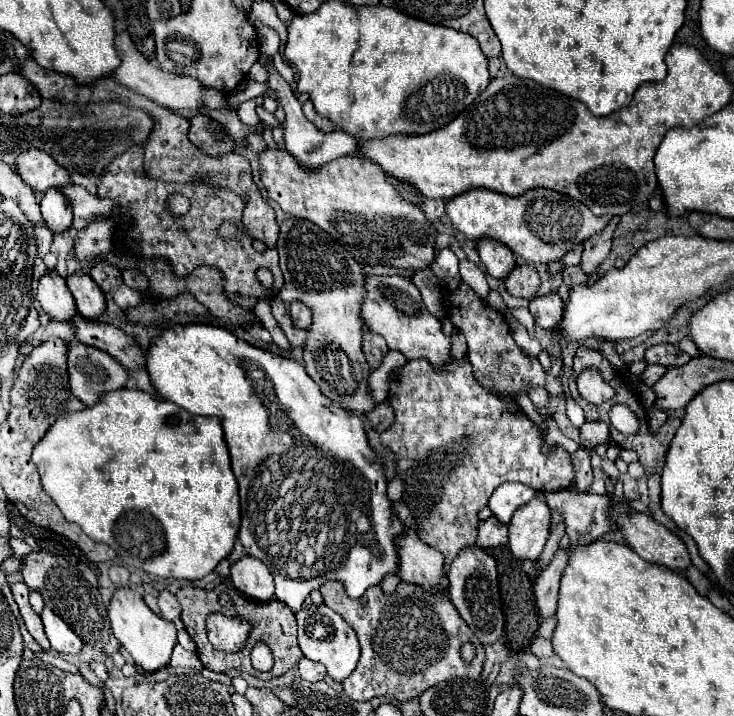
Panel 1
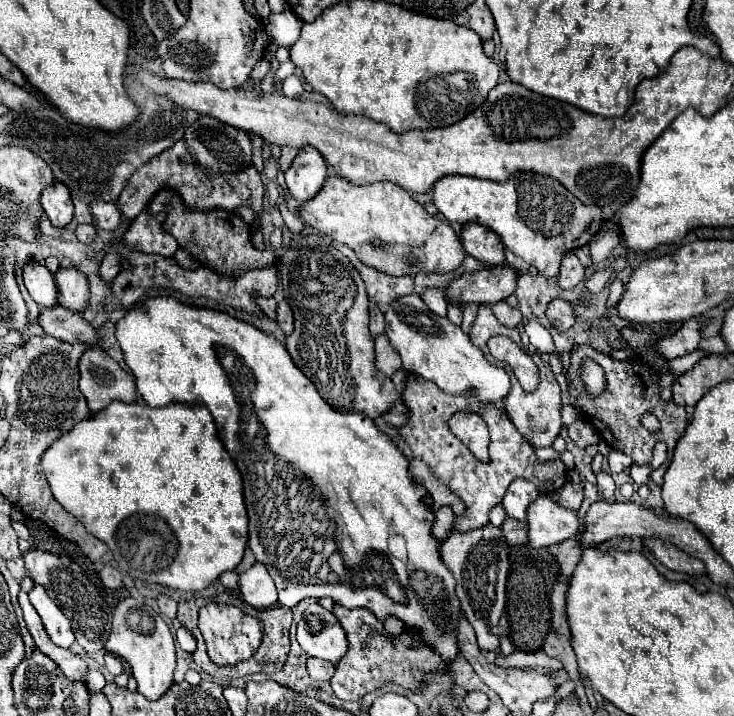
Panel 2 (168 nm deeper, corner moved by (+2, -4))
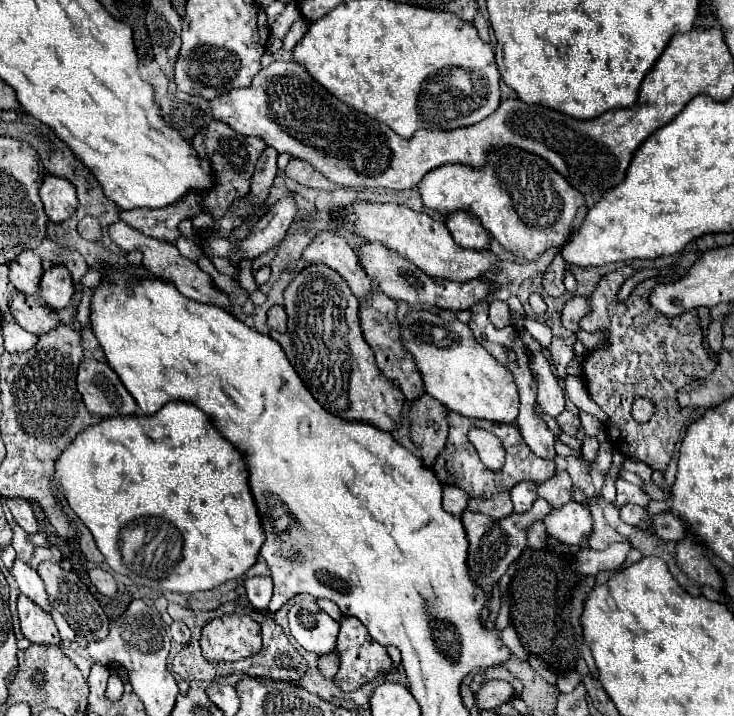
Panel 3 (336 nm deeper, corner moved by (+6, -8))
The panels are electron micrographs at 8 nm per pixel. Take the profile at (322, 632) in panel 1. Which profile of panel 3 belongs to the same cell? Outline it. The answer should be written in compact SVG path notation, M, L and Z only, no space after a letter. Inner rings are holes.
M314 600L294 604L288 612L288 620L292 636L308 652L322 656L334 650L340 626L324 610L320 610Z

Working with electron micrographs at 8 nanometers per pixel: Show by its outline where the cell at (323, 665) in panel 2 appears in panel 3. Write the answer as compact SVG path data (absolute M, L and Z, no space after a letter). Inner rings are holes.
M330 652L330 654L326 654L326 656L320 656L320 660L318 660L318 670L322 672L322 676L334 678L336 672L338 672L338 654L336 654L336 652Z

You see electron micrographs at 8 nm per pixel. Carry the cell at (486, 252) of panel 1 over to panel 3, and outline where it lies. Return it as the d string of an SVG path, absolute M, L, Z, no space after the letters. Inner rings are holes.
M454 212L446 218L446 226L456 244L470 250L488 250L490 234L482 228L480 220L470 212Z

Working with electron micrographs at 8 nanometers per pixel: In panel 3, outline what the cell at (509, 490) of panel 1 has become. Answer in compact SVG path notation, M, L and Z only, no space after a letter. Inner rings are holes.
M534 482L516 484L516 486L510 490L510 496L512 496L512 502L514 502L514 512L522 514L522 512L530 510L532 504L534 504L534 500L538 498L538 494L536 494L536 484L534 484Z

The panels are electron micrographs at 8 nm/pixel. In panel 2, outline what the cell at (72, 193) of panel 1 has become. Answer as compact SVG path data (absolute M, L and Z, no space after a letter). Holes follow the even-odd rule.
M98 202L94 204L94 208L90 208L94 222L106 230L106 232L114 232L120 226L120 210L116 210L114 204L106 204L106 202Z

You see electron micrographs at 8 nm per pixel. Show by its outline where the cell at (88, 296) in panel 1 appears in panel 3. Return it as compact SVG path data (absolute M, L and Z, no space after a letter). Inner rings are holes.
M52 266L48 272L44 272L40 282L40 296L42 300L54 308L66 308L74 296L74 280L66 266Z

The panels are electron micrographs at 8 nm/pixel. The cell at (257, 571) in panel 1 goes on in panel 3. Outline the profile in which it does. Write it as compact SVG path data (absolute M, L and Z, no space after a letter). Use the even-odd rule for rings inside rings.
M254 576L254 578L246 578L244 582L246 586L246 596L250 600L250 604L256 610L266 610L272 598L272 580L270 576Z

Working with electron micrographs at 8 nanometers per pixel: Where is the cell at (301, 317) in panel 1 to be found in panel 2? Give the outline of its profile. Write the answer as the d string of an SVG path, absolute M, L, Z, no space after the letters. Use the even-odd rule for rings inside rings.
M282 300L282 302L278 302L278 308L276 308L276 322L278 322L278 326L280 326L280 330L284 332L284 334L290 334L292 332L292 322L294 322L294 318L292 318L292 310L290 310L290 306L286 304L286 300Z

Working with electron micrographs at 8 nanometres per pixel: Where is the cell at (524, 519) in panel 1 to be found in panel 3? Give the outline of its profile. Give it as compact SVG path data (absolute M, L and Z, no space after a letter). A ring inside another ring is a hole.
M568 502L562 508L554 508L546 518L546 536L556 538L562 544L580 544L592 532L592 516L588 508L578 502Z

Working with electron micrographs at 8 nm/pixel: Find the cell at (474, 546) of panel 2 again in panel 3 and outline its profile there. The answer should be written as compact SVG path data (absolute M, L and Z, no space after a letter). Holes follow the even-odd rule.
M538 498L532 506L532 510L524 512L524 514L512 514L504 520L494 520L490 516L484 516L480 512L468 512L464 510L462 514L462 524L466 530L466 538L468 538L468 572L470 578L480 586L480 590L484 592L492 592L494 586L498 584L498 580L504 576L504 572L508 570L508 566L520 556L522 548L526 546L526 530L530 524L534 524L536 520L544 520L546 514L550 514L552 506L544 500Z

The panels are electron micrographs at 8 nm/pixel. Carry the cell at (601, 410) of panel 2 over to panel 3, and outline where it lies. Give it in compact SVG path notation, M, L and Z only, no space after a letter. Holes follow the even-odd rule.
M620 268L616 272L606 274L598 288L594 290L594 294L590 296L590 312L582 318L580 328L587 332L604 332L608 334L608 346L604 346L602 350L596 348L592 350L584 362L582 362L582 374L584 374L584 382L586 382L586 390L590 394L590 398L606 412L608 422L604 424L606 436L610 440L612 446L616 446L616 450L620 454L624 454L626 458L632 460L640 460L644 464L648 464L652 470L664 472L674 456L674 448L676 442L680 440L680 430L682 426L686 426L686 422L692 416L690 408L680 408L676 402L676 392L690 384L696 378L706 378L712 370L714 370L714 362L710 360L710 356L706 354L704 346L702 346L702 330L698 326L698 318L696 318L696 310L686 312L682 316L676 318L666 318L662 316L658 310L654 310L648 304L648 294L652 290L652 286L656 286L654 278L642 280L630 294L630 298L626 302L616 302L616 292L620 290L620 286L624 284L624 280L628 276L632 276L634 270L632 268ZM642 396L646 400L650 400L654 404L654 416L650 418L650 422L646 424L636 424L632 418L632 404L634 398Z

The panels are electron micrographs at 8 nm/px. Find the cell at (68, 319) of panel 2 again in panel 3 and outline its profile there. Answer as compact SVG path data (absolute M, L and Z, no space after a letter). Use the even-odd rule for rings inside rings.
M14 292L10 298L10 310L12 310L12 316L16 318L16 322L24 330L28 330L36 336L40 336L42 332L48 334L50 330L60 326L60 318L58 318L56 310L46 306L38 294L26 298L24 294Z

